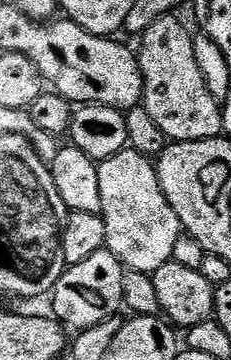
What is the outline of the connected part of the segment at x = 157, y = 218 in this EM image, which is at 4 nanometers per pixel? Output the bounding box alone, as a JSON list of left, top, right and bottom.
[98,146,181,274]

